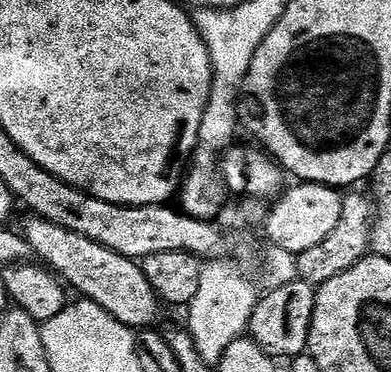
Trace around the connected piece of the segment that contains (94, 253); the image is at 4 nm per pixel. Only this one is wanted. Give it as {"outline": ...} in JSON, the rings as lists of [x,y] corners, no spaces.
{"outline":[[[27,215],[23,221],[21,235],[29,243],[32,254],[72,290],[75,288],[80,298],[97,303],[106,313],[113,315],[113,319],[117,319],[122,325],[131,326],[132,330],[142,331],[156,324],[154,321],[159,317],[161,302],[156,297],[153,287],[149,287],[149,279],[145,279],[142,264],[136,263],[132,258],[123,257],[117,251],[109,251],[65,227],[49,223],[43,217]]]}

